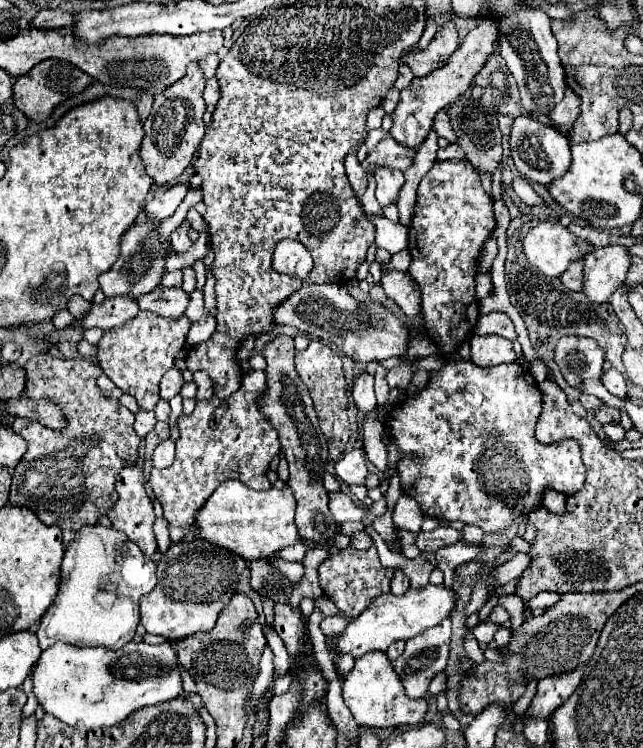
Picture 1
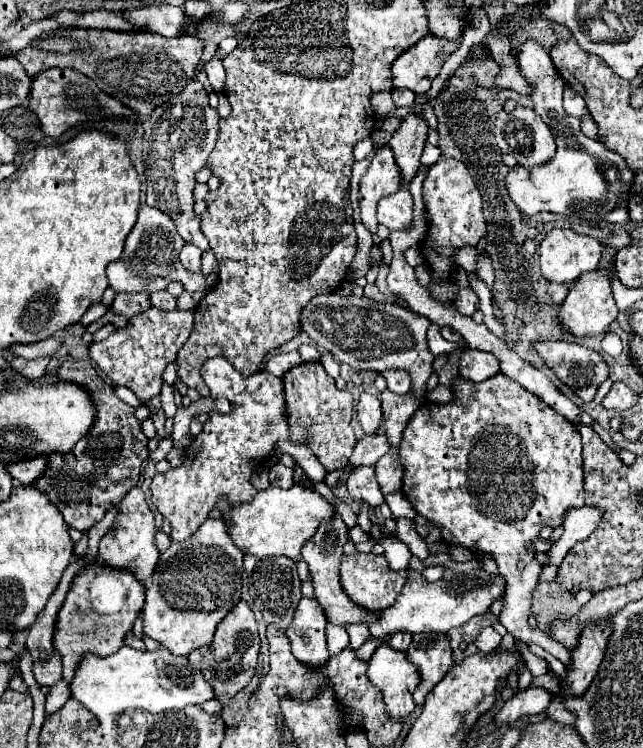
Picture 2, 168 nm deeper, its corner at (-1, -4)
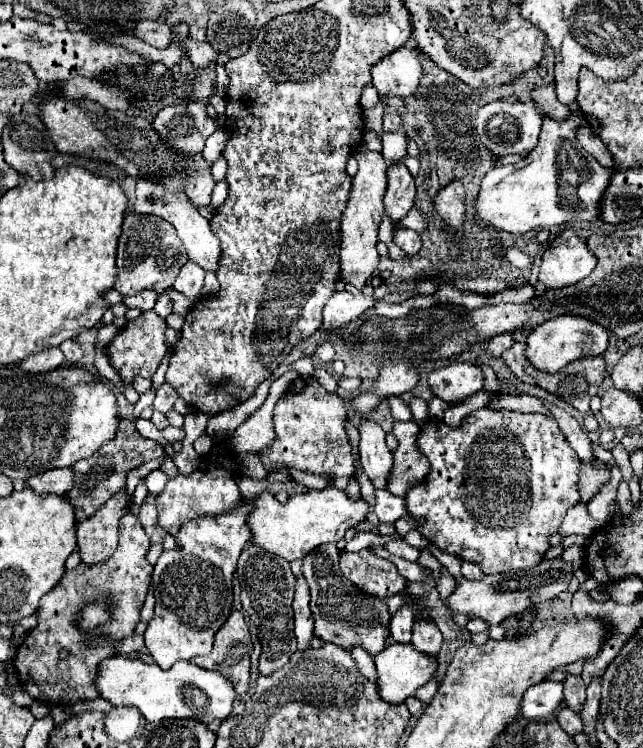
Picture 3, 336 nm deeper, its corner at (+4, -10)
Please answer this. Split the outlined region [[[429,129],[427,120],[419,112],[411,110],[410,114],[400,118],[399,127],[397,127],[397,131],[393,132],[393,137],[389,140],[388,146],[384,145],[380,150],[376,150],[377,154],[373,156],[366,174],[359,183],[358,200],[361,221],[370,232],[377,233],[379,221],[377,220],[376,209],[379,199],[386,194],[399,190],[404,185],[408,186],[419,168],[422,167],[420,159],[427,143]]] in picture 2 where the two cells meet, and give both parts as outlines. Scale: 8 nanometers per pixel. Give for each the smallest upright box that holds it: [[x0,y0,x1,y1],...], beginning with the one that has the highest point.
[[388,110,429,186],[358,145,404,233]]

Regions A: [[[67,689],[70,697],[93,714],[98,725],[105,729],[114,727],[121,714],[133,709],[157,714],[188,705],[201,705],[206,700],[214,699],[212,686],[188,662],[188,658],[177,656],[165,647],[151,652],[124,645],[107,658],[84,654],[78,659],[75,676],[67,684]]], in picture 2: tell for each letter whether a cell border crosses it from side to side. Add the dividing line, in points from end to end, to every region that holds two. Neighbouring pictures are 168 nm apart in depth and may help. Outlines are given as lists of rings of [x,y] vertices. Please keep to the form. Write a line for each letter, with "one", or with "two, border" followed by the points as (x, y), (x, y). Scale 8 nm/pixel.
A: one

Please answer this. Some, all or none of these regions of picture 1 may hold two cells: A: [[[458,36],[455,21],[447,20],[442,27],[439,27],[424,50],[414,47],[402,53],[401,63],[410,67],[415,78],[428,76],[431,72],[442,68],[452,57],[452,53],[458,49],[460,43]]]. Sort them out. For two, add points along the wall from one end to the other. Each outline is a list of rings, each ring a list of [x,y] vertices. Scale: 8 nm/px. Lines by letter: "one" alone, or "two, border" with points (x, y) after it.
A: one

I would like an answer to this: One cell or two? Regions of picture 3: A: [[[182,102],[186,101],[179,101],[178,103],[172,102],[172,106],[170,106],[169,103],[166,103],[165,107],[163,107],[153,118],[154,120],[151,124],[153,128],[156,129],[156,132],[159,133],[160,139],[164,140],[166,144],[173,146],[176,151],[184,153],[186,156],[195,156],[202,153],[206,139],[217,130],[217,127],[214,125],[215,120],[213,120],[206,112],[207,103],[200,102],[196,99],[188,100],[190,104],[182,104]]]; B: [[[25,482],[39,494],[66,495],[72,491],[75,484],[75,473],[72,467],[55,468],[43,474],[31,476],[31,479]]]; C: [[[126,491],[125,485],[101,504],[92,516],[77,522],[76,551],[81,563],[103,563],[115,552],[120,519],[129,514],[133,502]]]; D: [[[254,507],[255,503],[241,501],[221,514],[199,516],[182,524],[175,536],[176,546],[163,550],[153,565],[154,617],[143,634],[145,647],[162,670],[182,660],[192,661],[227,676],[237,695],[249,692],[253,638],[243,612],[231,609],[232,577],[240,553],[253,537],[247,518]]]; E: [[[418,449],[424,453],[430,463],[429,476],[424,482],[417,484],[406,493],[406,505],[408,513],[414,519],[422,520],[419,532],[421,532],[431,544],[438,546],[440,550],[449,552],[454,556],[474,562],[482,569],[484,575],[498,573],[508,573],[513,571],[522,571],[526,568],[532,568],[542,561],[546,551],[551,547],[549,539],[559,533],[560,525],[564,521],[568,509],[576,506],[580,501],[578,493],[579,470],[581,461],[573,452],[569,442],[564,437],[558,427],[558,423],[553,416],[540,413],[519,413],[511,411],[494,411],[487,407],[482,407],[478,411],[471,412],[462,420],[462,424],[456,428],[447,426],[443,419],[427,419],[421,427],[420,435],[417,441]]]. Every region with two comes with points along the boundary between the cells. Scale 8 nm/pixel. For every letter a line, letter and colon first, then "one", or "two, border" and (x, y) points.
A: one
B: one
C: one
D: two, border (231, 609), (214, 634), (211, 650), (203, 655), (194, 656), (191, 660)
E: one

